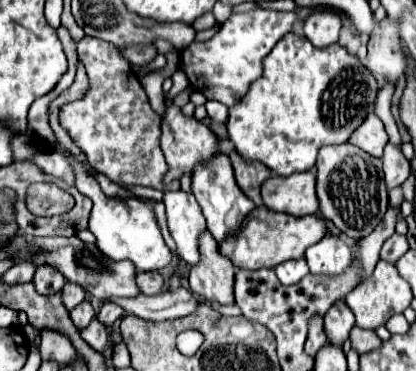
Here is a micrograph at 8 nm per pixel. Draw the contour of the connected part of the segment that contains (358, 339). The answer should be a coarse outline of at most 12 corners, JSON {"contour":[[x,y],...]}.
{"contour":[[352,327],[352,347],[362,355],[382,345],[374,331]]}

